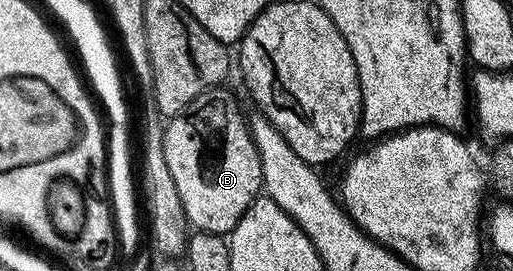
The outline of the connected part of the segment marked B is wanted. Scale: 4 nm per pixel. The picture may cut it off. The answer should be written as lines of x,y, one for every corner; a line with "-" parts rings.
215,87
201,93
183,113
169,118
164,126
164,157
172,173
172,180
176,183
187,222
203,233
230,234
244,211
248,211
248,207
263,192
260,155
250,134
247,114
242,114
237,99
226,87

